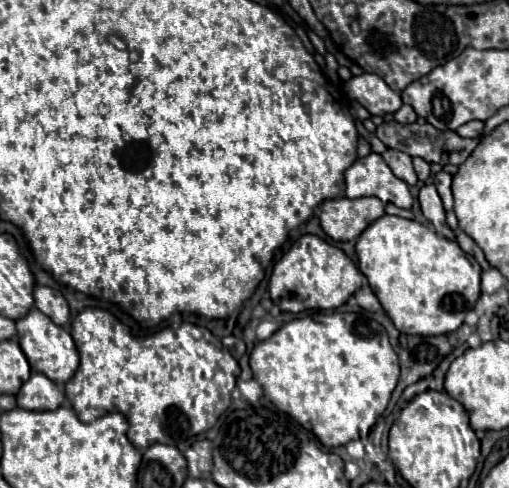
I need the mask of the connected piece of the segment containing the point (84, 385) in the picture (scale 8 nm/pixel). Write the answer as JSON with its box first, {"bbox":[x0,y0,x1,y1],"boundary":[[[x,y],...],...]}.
{"bbox":[66,308,240,452],"boundary":[[[100,308],[82,310],[74,320],[70,334],[80,354],[76,374],[66,382],[66,398],[82,422],[92,422],[108,412],[120,412],[128,418],[128,438],[136,448],[146,448],[154,442],[178,446],[182,452],[192,444],[194,436],[210,430],[220,414],[230,406],[230,394],[240,374],[238,362],[222,346],[222,342],[202,326],[180,324],[178,328],[162,328],[146,338],[130,334],[130,328]]]}

